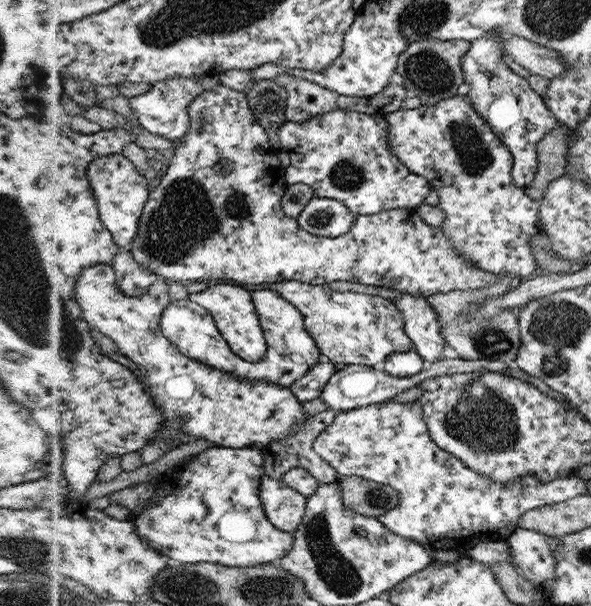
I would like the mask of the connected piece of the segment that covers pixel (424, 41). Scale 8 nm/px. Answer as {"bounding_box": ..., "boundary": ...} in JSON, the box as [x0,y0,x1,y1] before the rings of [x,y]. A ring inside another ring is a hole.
{"bounding_box":[397,38,472,105],"boundary":[[[420,38],[416,43],[409,43],[408,48],[401,54],[397,62],[397,73],[404,79],[402,85],[410,93],[411,97],[418,97],[422,105],[438,105],[450,97],[458,95],[458,87],[465,81],[464,71],[461,69],[461,62],[464,60],[466,53],[469,52],[472,43],[463,40],[440,41],[438,38]]]}

